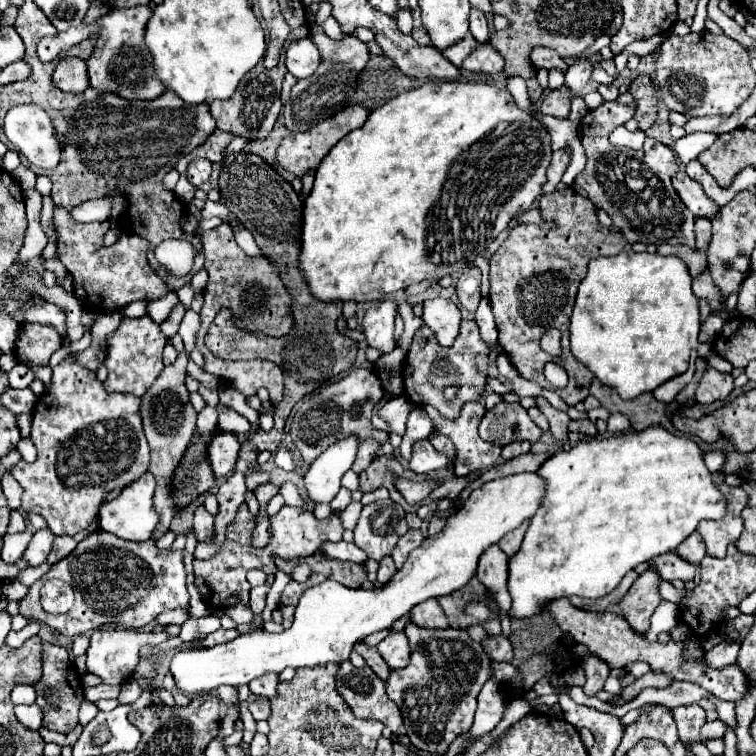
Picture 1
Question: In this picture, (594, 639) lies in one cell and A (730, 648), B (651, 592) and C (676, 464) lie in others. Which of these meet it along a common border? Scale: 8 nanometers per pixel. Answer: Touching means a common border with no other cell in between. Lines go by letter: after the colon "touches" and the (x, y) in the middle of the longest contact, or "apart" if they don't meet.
A: touches (716, 668)
B: touches (632, 627)
C: touches (556, 598)

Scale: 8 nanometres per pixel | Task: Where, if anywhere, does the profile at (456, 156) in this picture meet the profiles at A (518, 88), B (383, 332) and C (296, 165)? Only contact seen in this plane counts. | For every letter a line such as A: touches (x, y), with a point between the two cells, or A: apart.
A: touches (518, 105)
B: touches (376, 300)
C: touches (342, 138)

